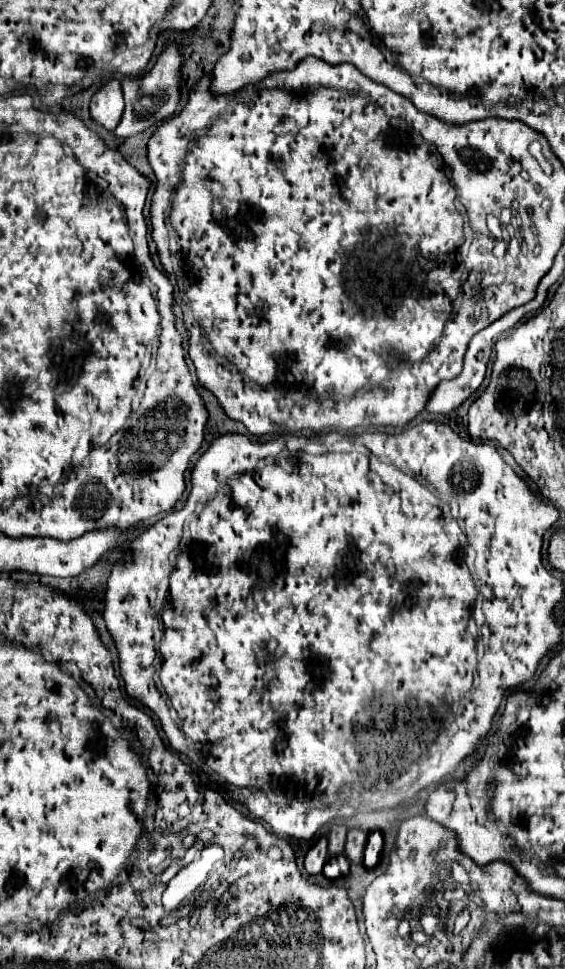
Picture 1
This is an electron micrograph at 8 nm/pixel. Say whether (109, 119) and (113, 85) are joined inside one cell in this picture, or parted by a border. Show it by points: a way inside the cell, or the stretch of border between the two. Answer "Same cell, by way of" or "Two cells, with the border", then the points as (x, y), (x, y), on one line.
Same cell, by way of (111, 102)

